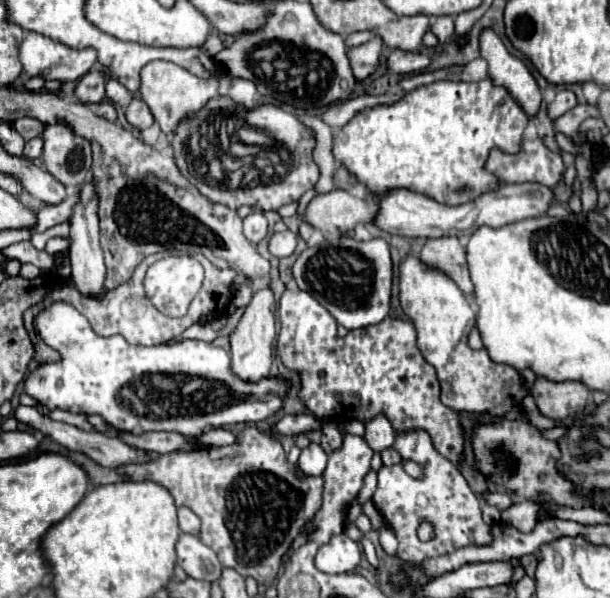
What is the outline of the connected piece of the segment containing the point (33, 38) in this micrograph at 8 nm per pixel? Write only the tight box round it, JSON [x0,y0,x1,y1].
[19,32,97,82]

